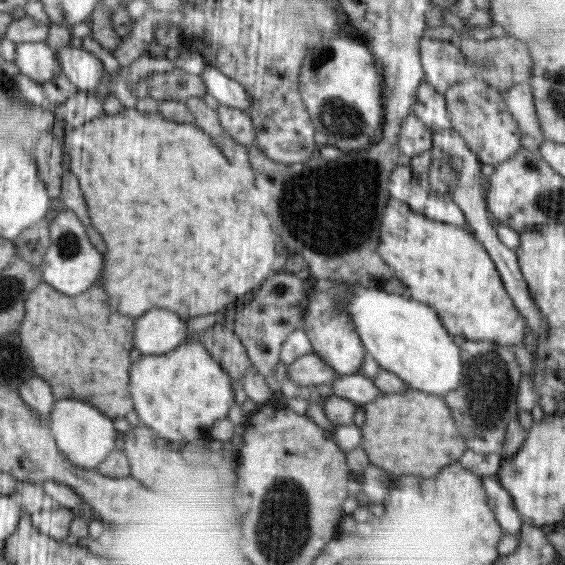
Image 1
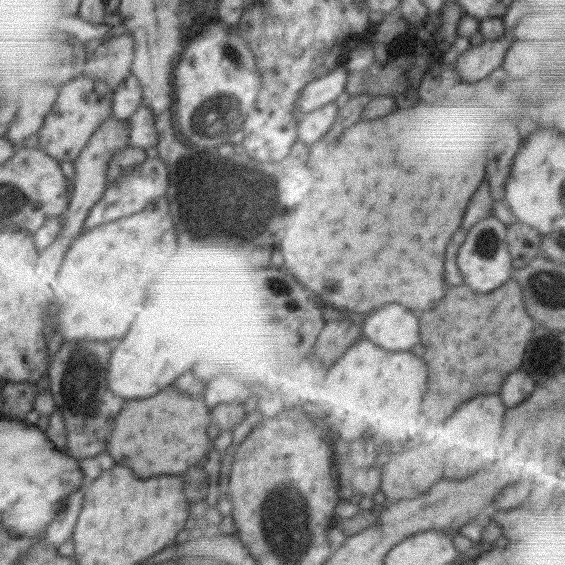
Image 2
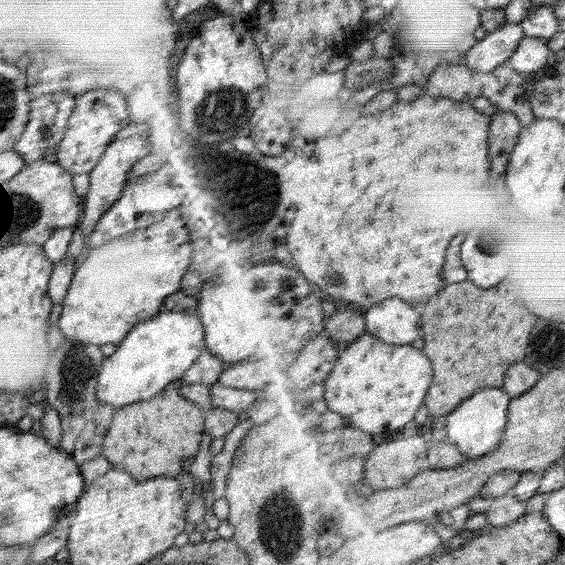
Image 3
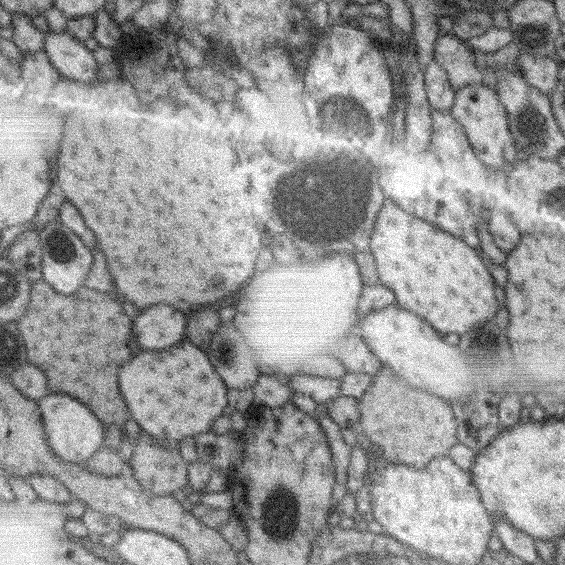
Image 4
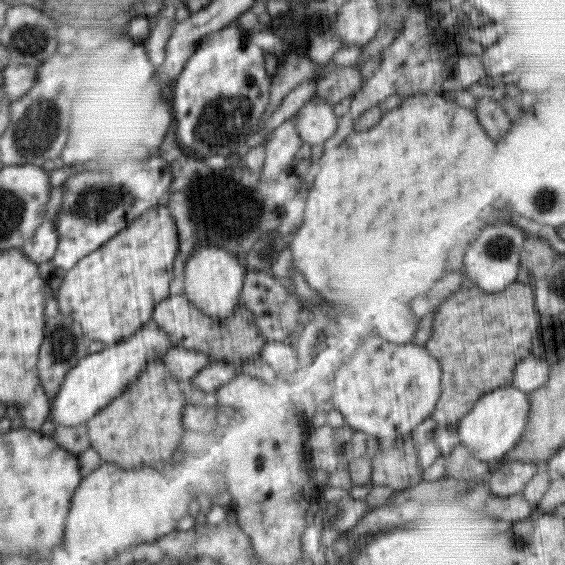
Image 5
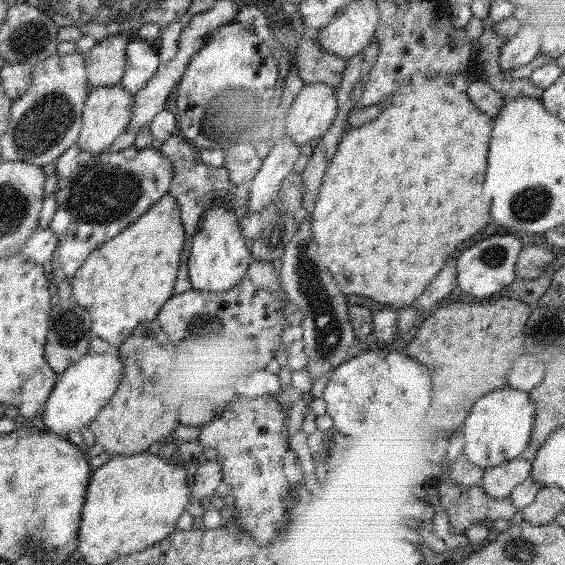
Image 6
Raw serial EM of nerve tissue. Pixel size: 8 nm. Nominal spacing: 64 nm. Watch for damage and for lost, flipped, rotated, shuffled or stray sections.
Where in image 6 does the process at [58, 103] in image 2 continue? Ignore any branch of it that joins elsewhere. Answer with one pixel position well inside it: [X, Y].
[108, 110]

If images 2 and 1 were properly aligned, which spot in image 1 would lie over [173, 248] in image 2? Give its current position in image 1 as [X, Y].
[382, 251]

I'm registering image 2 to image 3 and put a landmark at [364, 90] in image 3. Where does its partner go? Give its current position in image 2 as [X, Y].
[360, 95]

